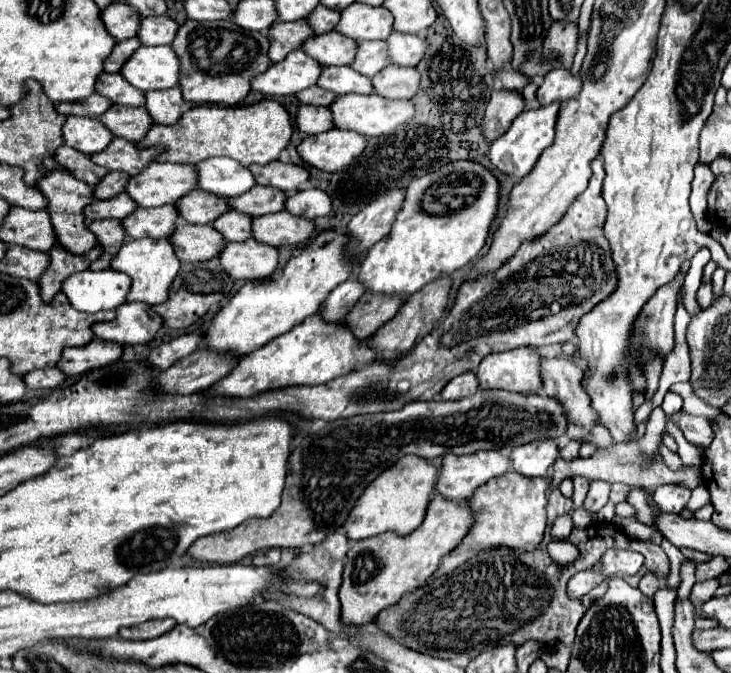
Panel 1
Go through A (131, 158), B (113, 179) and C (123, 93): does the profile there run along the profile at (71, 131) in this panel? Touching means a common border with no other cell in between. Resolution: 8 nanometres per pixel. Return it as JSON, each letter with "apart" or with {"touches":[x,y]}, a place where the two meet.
{"A":{"touches":[104,148]},"B":"apart","C":"apart"}

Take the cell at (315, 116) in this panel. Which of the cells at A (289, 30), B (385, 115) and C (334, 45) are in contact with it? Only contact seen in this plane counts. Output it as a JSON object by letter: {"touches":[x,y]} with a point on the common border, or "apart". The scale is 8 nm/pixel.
{"A":"apart","B":{"touches":[331,116]},"C":"apart"}

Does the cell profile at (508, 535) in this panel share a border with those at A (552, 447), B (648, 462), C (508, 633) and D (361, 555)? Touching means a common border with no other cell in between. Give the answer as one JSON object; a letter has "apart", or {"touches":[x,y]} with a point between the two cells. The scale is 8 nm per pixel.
{"A":{"touches":[528,476]},"B":{"touches":[551,481]},"C":{"touches":[506,546]},"D":{"touches":[460,542]}}

